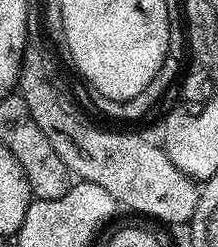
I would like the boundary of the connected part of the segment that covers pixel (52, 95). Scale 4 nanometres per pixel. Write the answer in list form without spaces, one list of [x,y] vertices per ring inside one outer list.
[[[33,20],[26,26],[17,92],[55,152],[62,157],[70,175],[80,181],[98,184],[120,207],[156,218],[164,225],[189,222],[192,219],[201,199],[198,183],[179,172],[164,147],[158,143],[155,145],[137,134],[101,130],[79,117],[49,80],[43,40]]]

